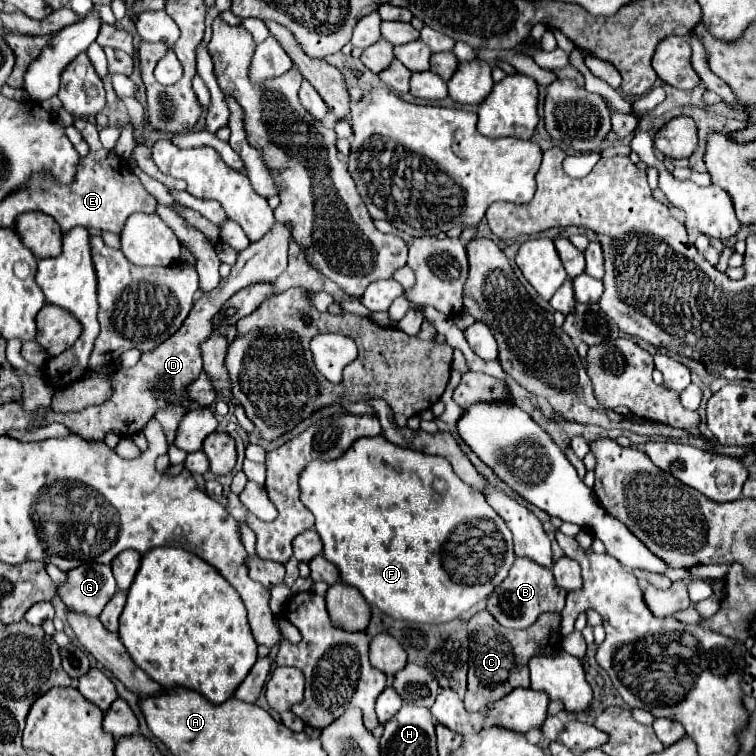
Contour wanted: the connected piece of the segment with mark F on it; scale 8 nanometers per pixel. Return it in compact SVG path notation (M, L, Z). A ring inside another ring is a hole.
M376 435L358 439L338 459L312 461L300 473L300 501L316 517L314 529L324 543L324 557L338 567L340 579L356 587L368 605L378 607L392 619L410 623L448 623L460 617L506 579L516 559L512 533L504 519L486 503L478 489L472 489L456 477L446 459L442 459L444 469L436 465L436 461L440 459L398 447L386 437ZM378 451L386 451L386 457L380 457ZM436 477L446 483L446 501L442 501L442 495L438 495L438 501L432 497L436 495ZM476 519L492 519L502 535L492 537L490 543L468 543L462 537L450 541L450 535L458 525Z

